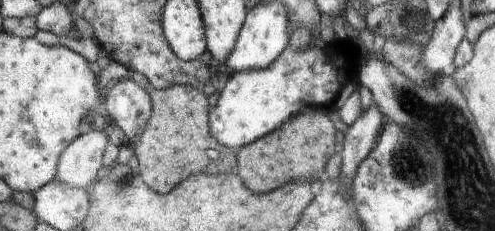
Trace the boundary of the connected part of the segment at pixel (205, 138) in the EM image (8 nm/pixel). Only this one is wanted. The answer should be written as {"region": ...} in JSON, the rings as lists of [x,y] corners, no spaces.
{"region":[[[175,85],[165,90],[148,88],[148,95],[152,115],[143,127],[134,152],[140,162],[139,175],[149,188],[168,194],[195,173],[229,174],[237,171],[236,151],[222,146],[208,132],[208,100],[202,90]]]}

